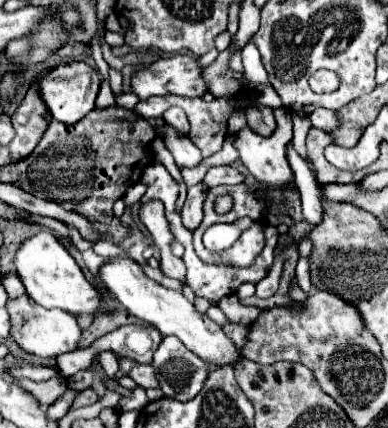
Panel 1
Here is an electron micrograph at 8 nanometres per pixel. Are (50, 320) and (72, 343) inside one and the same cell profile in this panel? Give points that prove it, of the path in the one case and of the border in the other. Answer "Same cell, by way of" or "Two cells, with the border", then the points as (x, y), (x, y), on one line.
Same cell, by way of (71, 341)

